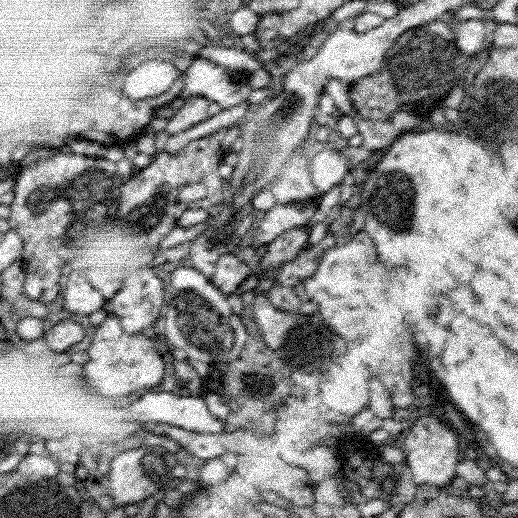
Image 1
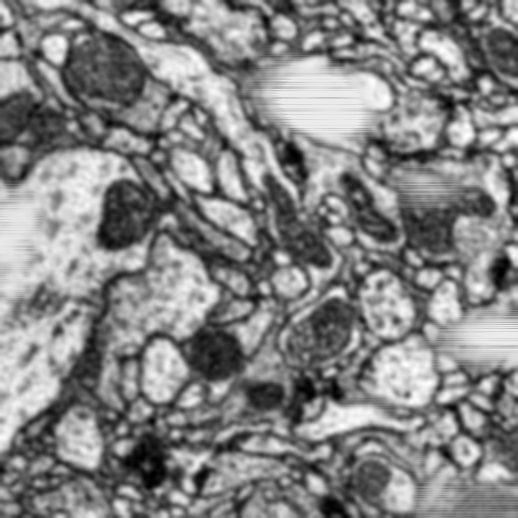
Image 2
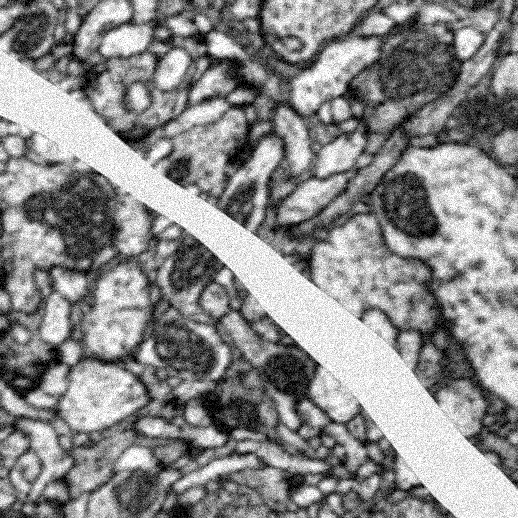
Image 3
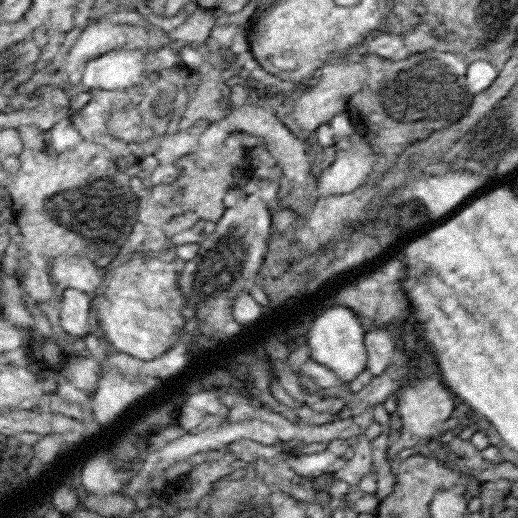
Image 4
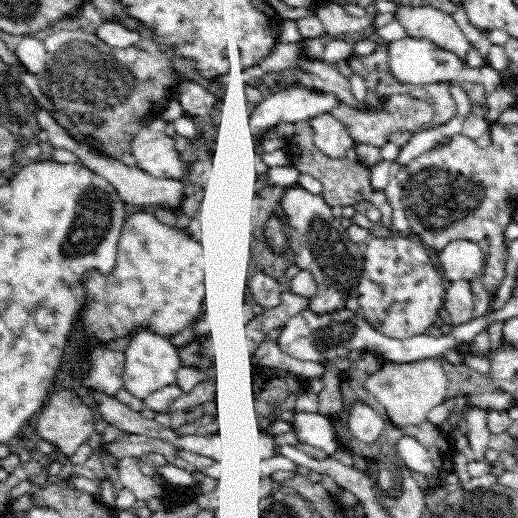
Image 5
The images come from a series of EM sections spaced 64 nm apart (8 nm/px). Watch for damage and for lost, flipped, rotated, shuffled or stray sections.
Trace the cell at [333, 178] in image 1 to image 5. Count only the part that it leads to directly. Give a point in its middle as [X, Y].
[157, 156]

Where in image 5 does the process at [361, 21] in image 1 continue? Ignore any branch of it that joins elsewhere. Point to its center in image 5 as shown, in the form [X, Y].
[116, 36]

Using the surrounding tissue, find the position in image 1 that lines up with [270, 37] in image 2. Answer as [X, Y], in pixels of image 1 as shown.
[255, 28]

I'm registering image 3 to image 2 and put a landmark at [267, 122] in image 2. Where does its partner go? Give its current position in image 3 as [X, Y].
[263, 107]

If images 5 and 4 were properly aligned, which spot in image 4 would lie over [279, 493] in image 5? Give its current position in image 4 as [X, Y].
[247, 477]

